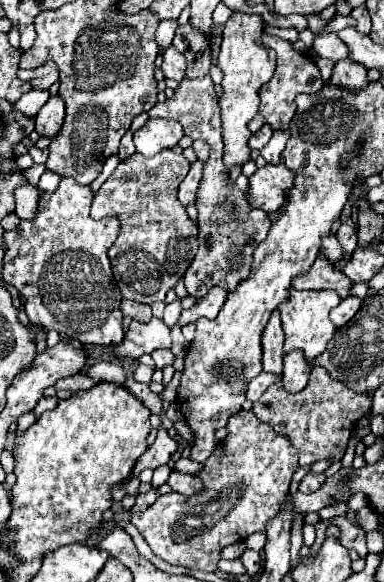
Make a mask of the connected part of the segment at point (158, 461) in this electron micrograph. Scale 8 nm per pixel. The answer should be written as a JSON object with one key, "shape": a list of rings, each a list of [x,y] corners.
{"shape":[[[159,428],[159,434],[157,434],[155,444],[151,448],[147,448],[147,452],[139,458],[139,462],[133,468],[133,474],[139,476],[145,468],[155,470],[157,466],[167,464],[171,460],[171,456],[173,456],[175,450],[177,450],[177,444],[173,442],[173,438],[163,428]]]}

